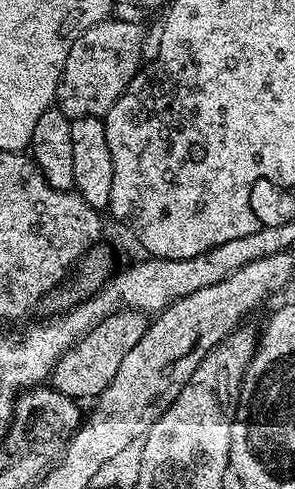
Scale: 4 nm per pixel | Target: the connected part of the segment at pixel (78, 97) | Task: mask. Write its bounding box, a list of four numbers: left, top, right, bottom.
[55,17,145,121]

